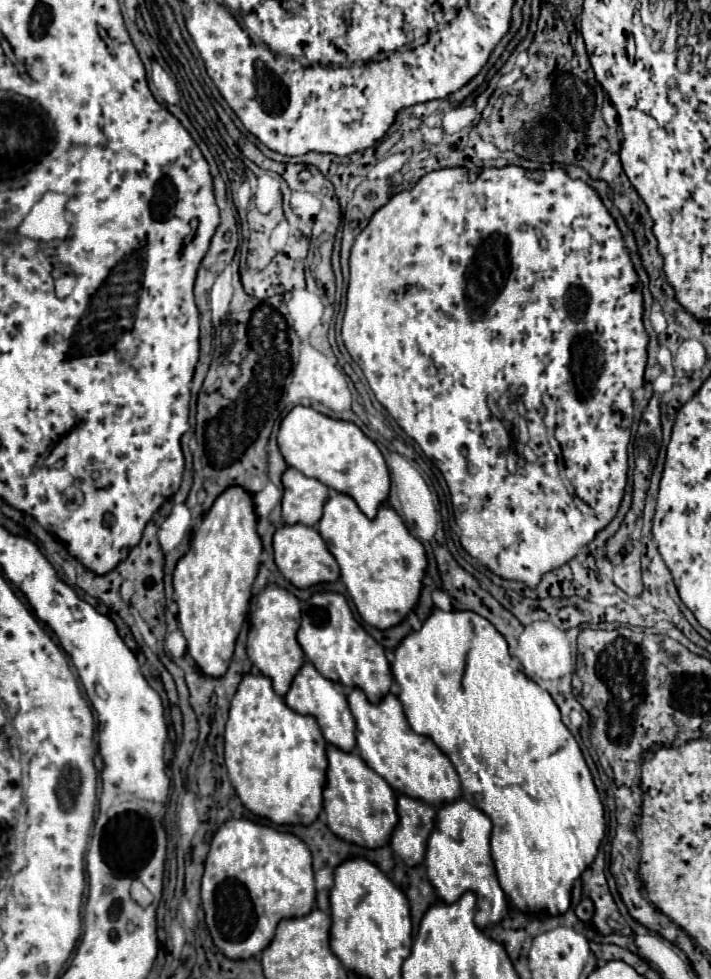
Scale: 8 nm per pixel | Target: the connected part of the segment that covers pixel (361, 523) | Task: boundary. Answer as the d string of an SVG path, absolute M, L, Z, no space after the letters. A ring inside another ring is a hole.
M339 493L325 503L317 529L339 563L341 581L353 597L361 619L381 631L399 625L417 605L427 571L425 547L409 533L403 519L385 505L375 519L367 519L349 495Z

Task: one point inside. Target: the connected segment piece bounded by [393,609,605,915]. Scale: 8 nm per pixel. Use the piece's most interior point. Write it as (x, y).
(518, 763)

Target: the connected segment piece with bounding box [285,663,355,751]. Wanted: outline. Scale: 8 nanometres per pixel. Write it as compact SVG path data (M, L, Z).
M305 663L301 667L301 671L295 675L289 693L285 695L285 701L297 713L315 717L325 739L331 745L339 745L339 749L347 749L347 751L355 749L355 719L351 717L345 687L341 683L333 683L333 681L325 679L311 663Z

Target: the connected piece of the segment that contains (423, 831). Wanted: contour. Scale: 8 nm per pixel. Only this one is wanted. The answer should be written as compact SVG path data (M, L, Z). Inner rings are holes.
M399 795L397 813L399 825L391 837L391 849L405 865L421 865L425 859L427 837L431 835L431 829L435 829L435 809L419 799Z

